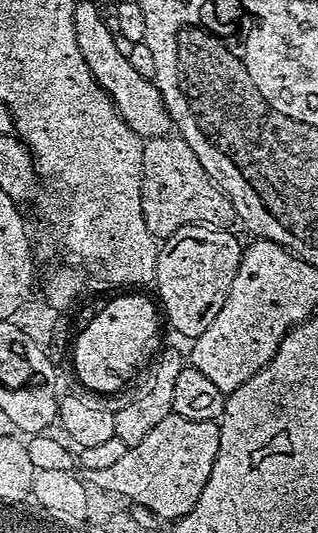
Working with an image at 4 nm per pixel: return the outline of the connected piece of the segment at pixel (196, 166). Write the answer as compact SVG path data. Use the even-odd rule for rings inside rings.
M166 136L164 138L151 138L145 142L143 148L143 164L141 165L141 203L143 204L143 220L147 220L147 228L153 233L153 237L158 240L170 238L173 233L184 226L215 226L225 228L230 225L229 221L234 221L233 205L231 200L220 188L217 183L211 180L211 176L207 176L207 172L203 168L203 164L199 164L199 156L195 156L195 152L191 152L191 148L179 136Z

